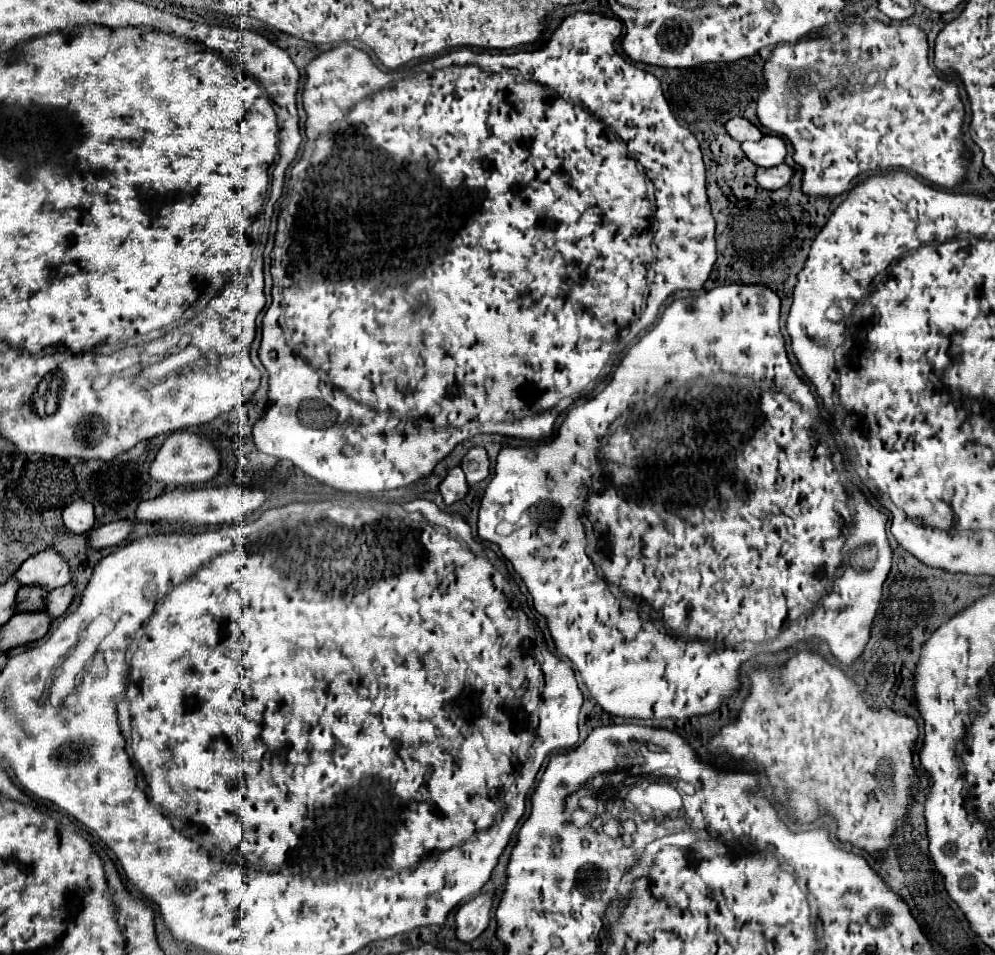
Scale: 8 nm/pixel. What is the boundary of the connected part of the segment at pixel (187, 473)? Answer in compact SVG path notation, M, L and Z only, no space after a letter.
M175 431L171 433L165 443L161 445L155 461L151 463L149 475L155 481L161 483L173 483L175 487L179 485L195 485L195 483L205 483L209 479L213 479L219 471L219 453L213 447L213 443L209 443L207 439L203 439L197 433L189 433L189 431Z

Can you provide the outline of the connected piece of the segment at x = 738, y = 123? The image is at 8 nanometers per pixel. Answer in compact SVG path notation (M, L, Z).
M733 117L731 121L727 121L727 131L733 139L737 141L759 141L763 137L763 133L747 119L743 117Z

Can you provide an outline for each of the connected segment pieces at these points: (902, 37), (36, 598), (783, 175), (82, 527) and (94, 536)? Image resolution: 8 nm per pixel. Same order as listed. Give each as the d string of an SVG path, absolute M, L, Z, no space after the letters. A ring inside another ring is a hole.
M857 19L857 21L851 21L851 27L843 27L843 33L851 33L851 35L845 35L841 41L833 43L833 41L813 41L815 45L805 45L807 49L803 49L799 45L779 45L771 59L765 63L765 81L767 81L767 89L759 95L759 103L757 103L757 117L759 121L779 133L779 135L785 135L795 153L793 153L793 159L795 163L799 163L803 167L803 191L807 195L817 195L817 197L833 197L833 195L841 195L843 191L847 191L851 185L853 185L853 177L857 177L859 173L875 173L875 171L887 171L887 169L903 169L903 171L911 171L923 179L927 179L929 183L937 185L937 187L953 187L957 185L963 175L965 175L965 169L969 165L969 151L965 149L963 141L961 141L961 123L963 123L963 103L959 99L959 93L957 93L957 85L951 81L951 79L945 79L945 77L939 77L939 73L929 65L929 57L927 57L927 37L921 29L913 27L913 25L885 25L881 21L875 21L875 19Z
M31 585L19 589L17 611L39 611L43 609L43 597L47 597L47 589L31 589Z
M781 163L777 167L769 167L769 169L763 169L763 167L757 169L757 183L769 191L785 187L791 177L793 177L793 167L789 167L787 163Z
M77 499L73 501L71 505L67 505L63 509L63 521L65 521L65 527L71 531L71 533L87 533L93 529L95 525L95 515L93 515L93 505L85 499Z
M125 519L125 521L111 521L107 525L101 525L91 531L87 545L101 549L101 547L115 547L121 541L127 539L127 535L135 529L137 521L135 519Z

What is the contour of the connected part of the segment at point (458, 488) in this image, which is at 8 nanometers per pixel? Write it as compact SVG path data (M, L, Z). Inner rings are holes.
M453 467L447 471L447 477L441 481L439 485L439 491L443 495L443 501L447 505L459 501L465 497L467 493L467 481L465 481L465 475L461 471L461 467Z

